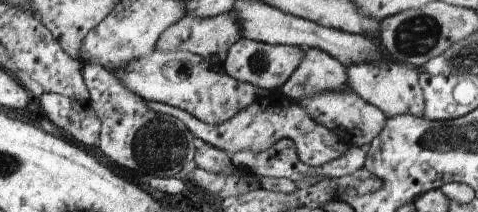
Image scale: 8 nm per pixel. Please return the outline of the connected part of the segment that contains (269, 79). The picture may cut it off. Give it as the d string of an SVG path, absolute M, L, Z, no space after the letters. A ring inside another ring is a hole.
M241 37L229 48L222 67L229 77L234 77L241 83L249 83L256 88L275 91L282 88L295 69L299 67L304 50L304 47L295 45L271 45Z

